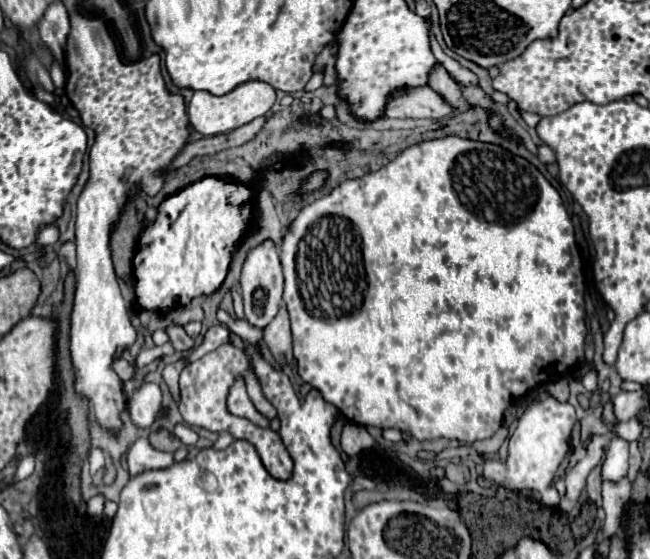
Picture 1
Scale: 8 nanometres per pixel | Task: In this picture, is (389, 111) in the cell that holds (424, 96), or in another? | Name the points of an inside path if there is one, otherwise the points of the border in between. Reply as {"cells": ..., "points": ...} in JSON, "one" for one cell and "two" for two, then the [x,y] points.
{"cells":"one","points":[[406,103]]}

